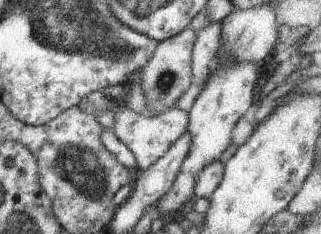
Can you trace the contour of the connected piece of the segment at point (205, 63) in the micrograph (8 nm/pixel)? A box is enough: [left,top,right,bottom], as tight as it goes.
[177,23,220,112]

